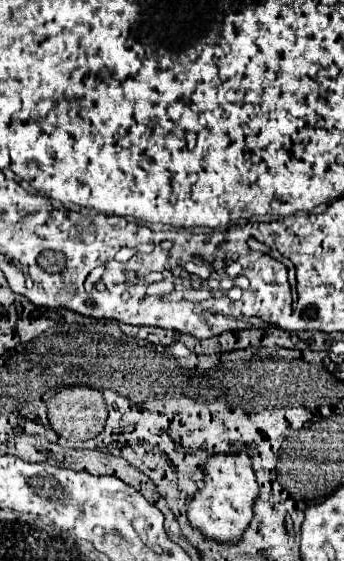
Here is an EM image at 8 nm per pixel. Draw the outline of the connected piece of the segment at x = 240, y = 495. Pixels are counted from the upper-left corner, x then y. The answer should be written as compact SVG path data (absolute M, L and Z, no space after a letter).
M245 453L241 455L213 455L203 465L207 471L205 487L197 491L189 505L189 521L193 527L201 529L207 537L213 537L223 543L235 543L241 539L241 533L249 525L253 511L251 505L257 497L257 481L251 469L251 461Z

